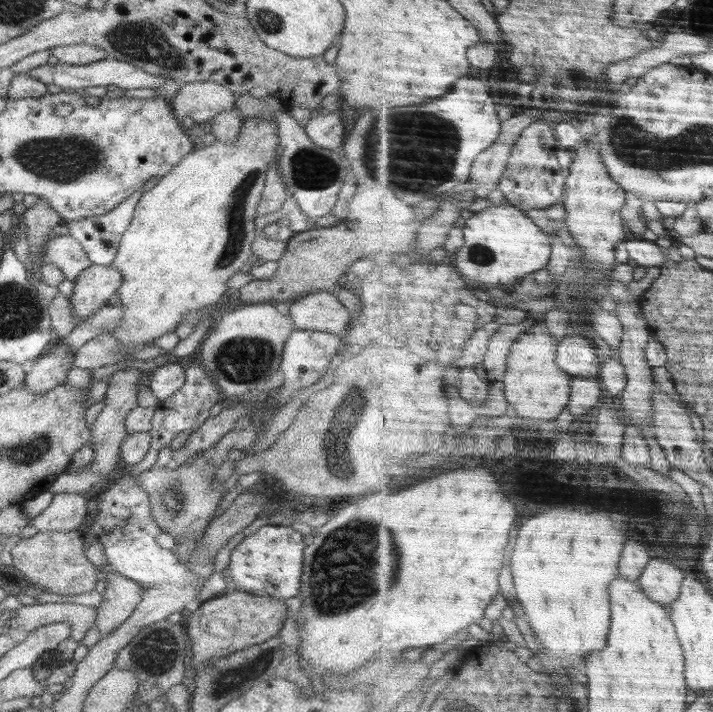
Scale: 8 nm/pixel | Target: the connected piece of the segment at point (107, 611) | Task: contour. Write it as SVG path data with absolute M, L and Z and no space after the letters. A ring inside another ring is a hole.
M92 540L89 548L85 550L85 555L100 570L105 581L103 601L97 608L97 617L94 621L94 627L104 637L121 626L132 614L136 605L142 600L144 590L134 580L114 572L114 568L102 554L100 540Z

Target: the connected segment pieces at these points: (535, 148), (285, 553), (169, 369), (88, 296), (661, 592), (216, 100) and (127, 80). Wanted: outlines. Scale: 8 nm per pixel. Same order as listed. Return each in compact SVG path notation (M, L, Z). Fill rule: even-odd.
M536 122L524 132L512 150L510 166L507 166L500 186L514 206L529 211L532 208L548 209L563 203L562 196L567 194L567 179L571 176L571 170L561 166L558 161L558 150L561 148L556 132L548 122Z
M262 526L231 550L228 568L222 576L230 589L244 592L264 592L279 599L294 598L300 594L304 544L302 532L290 526Z
M170 361L160 367L149 367L150 390L161 401L170 398L185 381L185 370L176 362Z
M90 265L83 270L74 281L74 290L69 298L75 324L86 323L98 308L106 306L121 284L122 276L116 266Z
M658 557L650 561L641 576L640 584L650 600L670 607L680 598L686 579L686 570L672 564L670 559Z
M191 82L182 84L177 95L174 98L168 97L168 100L177 118L190 116L198 124L208 122L208 120L212 121L212 118L216 118L222 112L235 111L236 95L231 93L230 89L216 82Z
M106 58L92 64L84 64L80 66L63 64L60 62L55 65L46 63L44 66L34 68L26 73L32 77L36 77L36 79L42 81L44 84L56 84L56 86L60 86L65 91L71 92L81 92L85 88L88 88L88 86L107 87L109 84L114 84L123 90L131 90L133 88L152 88L152 90L160 93L159 88L162 88L164 84L168 84L168 80L171 79L162 75L144 72L144 70L133 67L131 64L112 58Z

